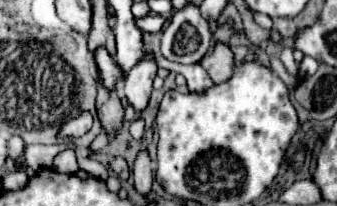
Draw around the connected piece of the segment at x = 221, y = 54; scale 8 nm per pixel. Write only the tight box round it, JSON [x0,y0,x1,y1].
[201,44,233,84]

